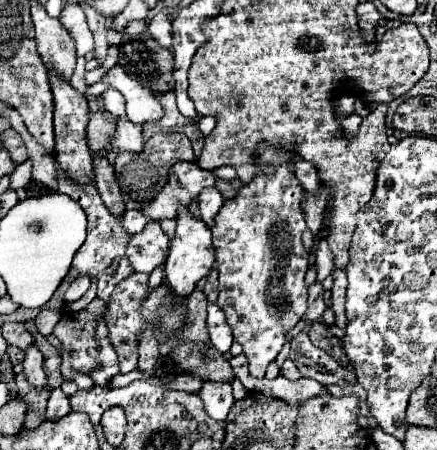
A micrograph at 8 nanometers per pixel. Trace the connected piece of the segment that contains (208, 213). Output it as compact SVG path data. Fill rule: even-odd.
M205 188L201 194L199 194L199 208L201 208L201 220L213 228L215 224L215 216L217 212L221 210L223 206L223 196L217 188Z

